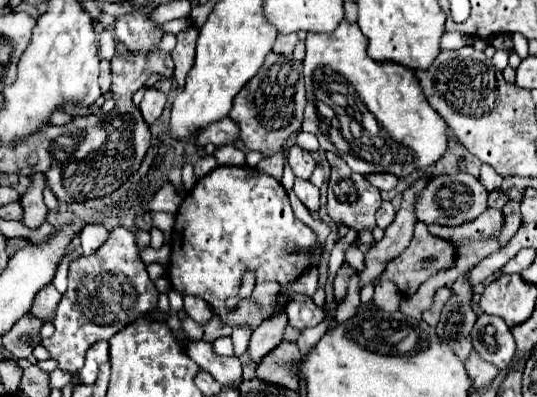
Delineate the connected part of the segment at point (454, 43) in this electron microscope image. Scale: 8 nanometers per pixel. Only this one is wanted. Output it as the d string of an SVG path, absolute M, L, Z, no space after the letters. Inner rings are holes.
M445 32L443 39L441 39L441 47L445 51L455 51L461 47L469 47L472 45L471 41L465 41L459 32Z

